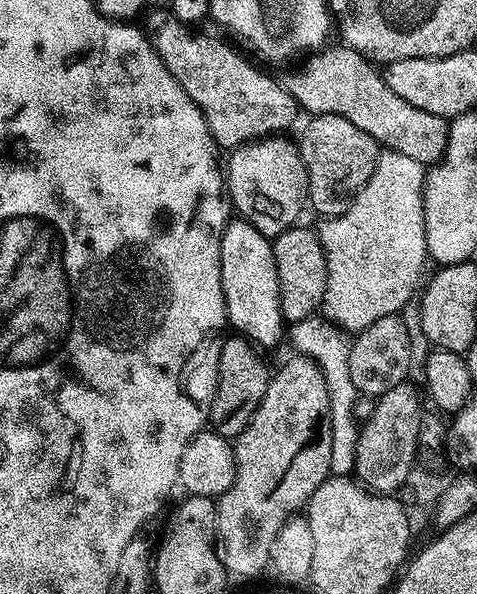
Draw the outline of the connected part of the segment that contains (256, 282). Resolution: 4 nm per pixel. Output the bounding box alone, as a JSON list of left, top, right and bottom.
[220,220,284,347]

